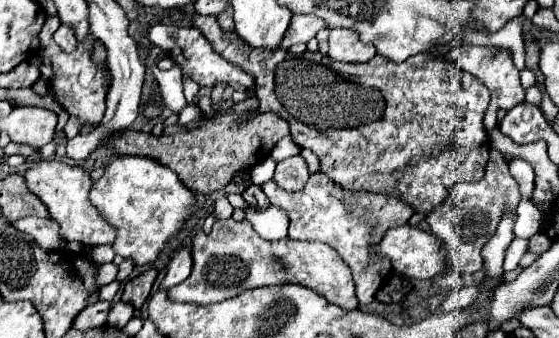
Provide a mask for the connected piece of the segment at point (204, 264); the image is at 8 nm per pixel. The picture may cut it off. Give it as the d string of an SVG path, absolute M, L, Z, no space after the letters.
M233 219L217 221L209 235L197 231L193 239L193 271L191 275L167 291L169 301L177 303L197 303L211 305L223 301L231 295L239 295L247 289L279 285L279 283L297 283L313 289L323 295L329 303L351 311L357 309L355 283L349 267L343 259L325 243L315 241L293 241L289 237L281 241L261 239L249 221L237 223Z

